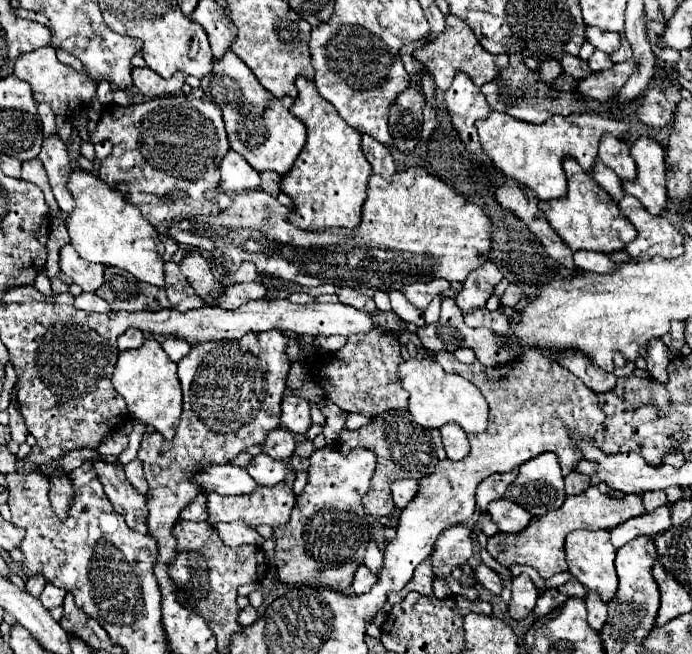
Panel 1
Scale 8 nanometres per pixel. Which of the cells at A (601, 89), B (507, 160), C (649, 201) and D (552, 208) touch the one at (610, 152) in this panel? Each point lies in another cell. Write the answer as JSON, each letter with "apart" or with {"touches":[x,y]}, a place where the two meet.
{"A":"apart","B":{"touches":[610,133]},"C":{"touches":[634,163]},"D":"apart"}

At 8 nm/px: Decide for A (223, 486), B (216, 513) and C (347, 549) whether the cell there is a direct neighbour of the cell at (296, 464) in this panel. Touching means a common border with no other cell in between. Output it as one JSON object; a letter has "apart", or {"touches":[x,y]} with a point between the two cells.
{"A":{"touches":[252,476]},"B":{"touches":[272,485]},"C":{"touches":[311,465]}}

